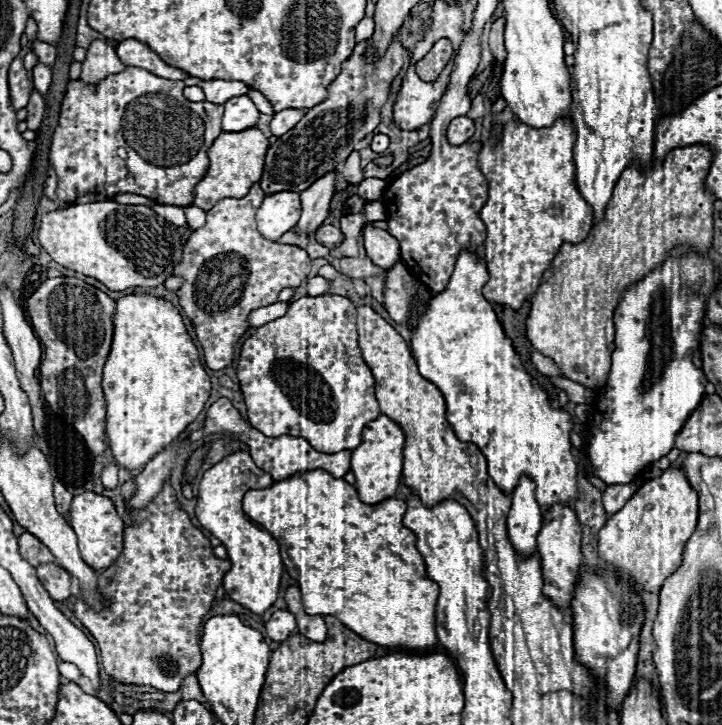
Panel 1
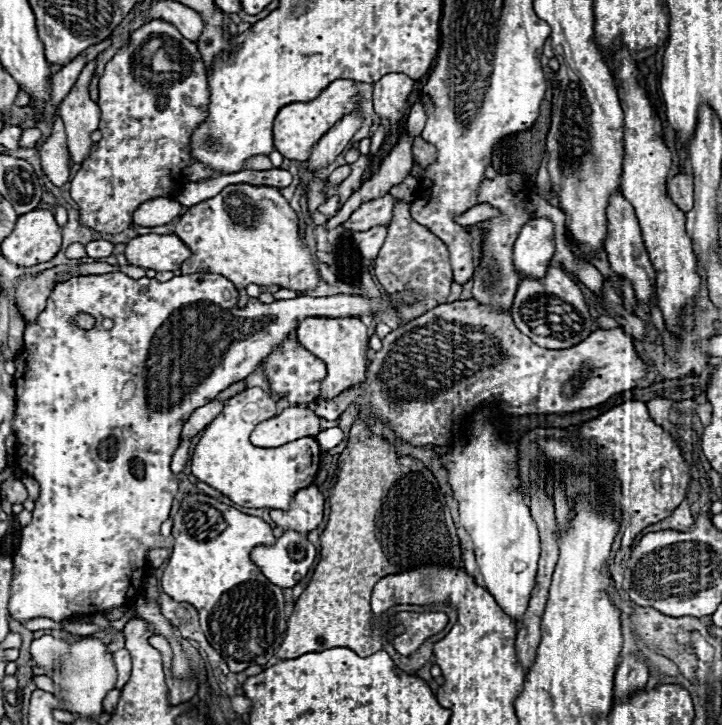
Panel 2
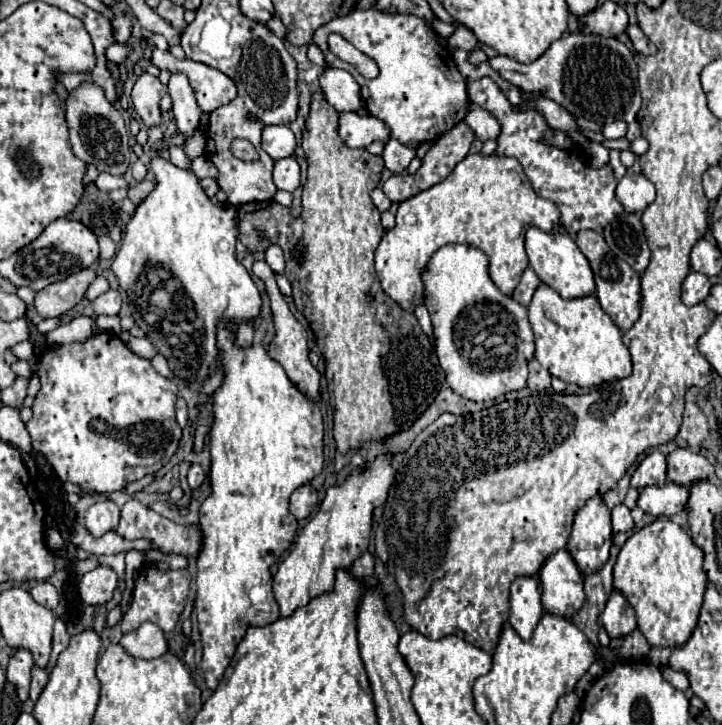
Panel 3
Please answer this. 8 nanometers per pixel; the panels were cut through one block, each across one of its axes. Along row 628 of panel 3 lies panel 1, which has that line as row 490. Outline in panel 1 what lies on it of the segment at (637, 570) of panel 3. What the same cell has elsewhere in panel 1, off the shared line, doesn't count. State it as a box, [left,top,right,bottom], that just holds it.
[598,468,698,592]

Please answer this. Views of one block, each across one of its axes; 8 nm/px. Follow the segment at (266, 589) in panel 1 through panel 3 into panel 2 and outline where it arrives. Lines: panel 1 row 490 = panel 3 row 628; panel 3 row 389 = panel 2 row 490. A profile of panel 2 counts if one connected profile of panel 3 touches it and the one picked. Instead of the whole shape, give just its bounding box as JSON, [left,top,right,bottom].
[190,388,320,510]

